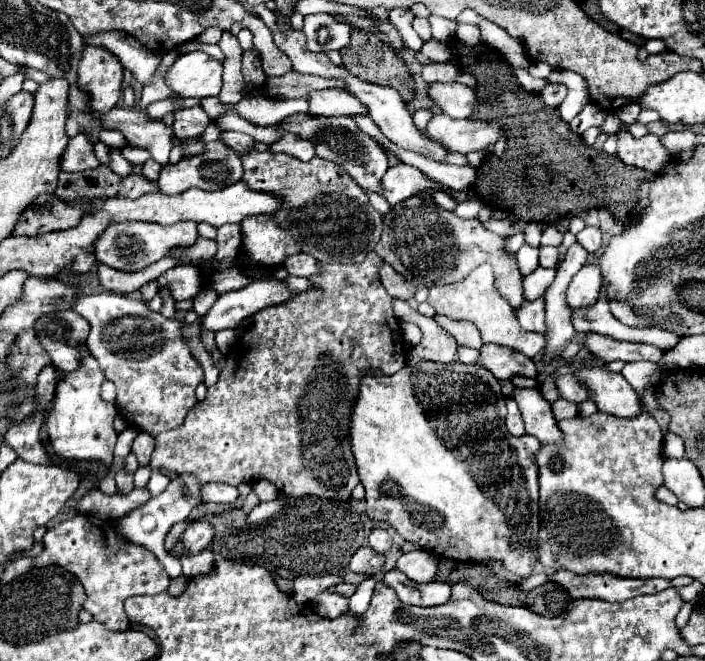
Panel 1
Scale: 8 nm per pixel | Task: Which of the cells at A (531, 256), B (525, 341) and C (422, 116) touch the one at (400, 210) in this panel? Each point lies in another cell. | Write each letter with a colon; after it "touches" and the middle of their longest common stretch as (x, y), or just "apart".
A: touches (518, 267)
B: touches (494, 286)
C: apart

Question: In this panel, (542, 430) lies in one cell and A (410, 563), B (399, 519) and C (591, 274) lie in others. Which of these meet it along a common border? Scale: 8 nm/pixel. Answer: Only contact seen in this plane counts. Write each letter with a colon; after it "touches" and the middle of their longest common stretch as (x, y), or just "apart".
A: apart
B: touches (534, 437)
C: apart

